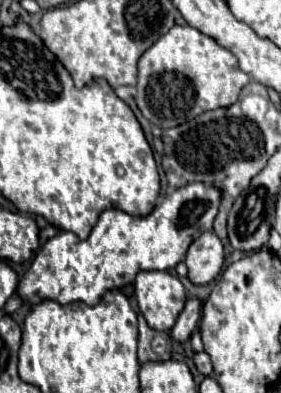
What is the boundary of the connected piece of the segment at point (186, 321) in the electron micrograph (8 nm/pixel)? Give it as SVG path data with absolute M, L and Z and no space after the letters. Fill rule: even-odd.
M188 300L182 314L178 316L174 328L170 330L170 336L180 344L188 342L192 330L198 326L198 320L200 320L200 302L198 300Z

